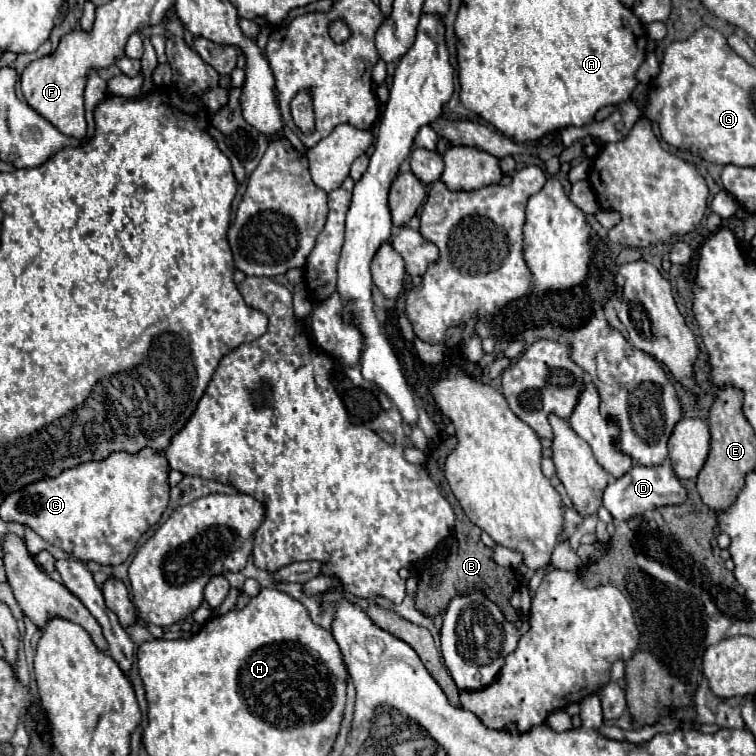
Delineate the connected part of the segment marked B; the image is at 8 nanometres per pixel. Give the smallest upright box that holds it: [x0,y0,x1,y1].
[415,437,519,623]

